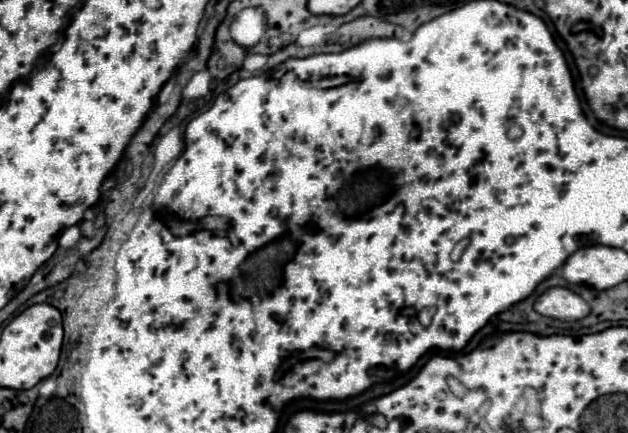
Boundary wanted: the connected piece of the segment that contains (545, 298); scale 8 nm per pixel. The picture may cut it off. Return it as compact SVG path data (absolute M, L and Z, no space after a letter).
M553 286L535 300L535 310L559 320L579 320L589 314L589 304L569 288Z

